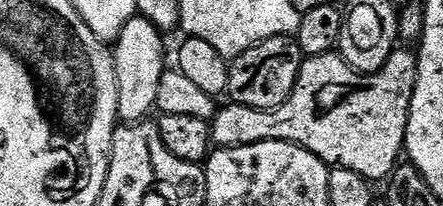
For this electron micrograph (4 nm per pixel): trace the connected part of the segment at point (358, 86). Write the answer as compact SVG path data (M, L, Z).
M396 48L378 71L366 75L348 65L335 51L308 57L303 62L289 99L281 107L254 109L234 103L227 103L224 109L222 106L209 121L212 146L232 149L258 141L291 141L317 155L317 159L321 159L329 167L357 171L357 175L367 181L382 182L395 172L396 164L405 149L403 140L407 134L407 112L411 106L411 95L415 90L415 76L419 66L416 54L407 49L410 48Z

